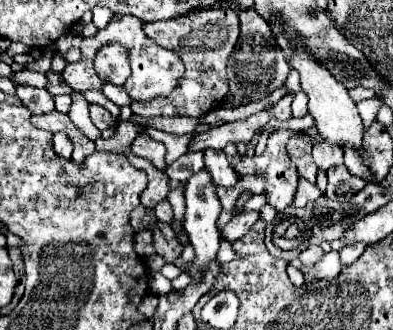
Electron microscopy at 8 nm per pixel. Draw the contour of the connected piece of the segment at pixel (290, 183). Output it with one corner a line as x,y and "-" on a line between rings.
276,130
268,136
266,150
260,156
242,156
240,164
236,164
236,172
240,176
246,174
262,174
266,176
266,194
268,202
282,212
290,206
292,196
298,186
298,172
286,152
286,144
290,138
300,136
294,130

